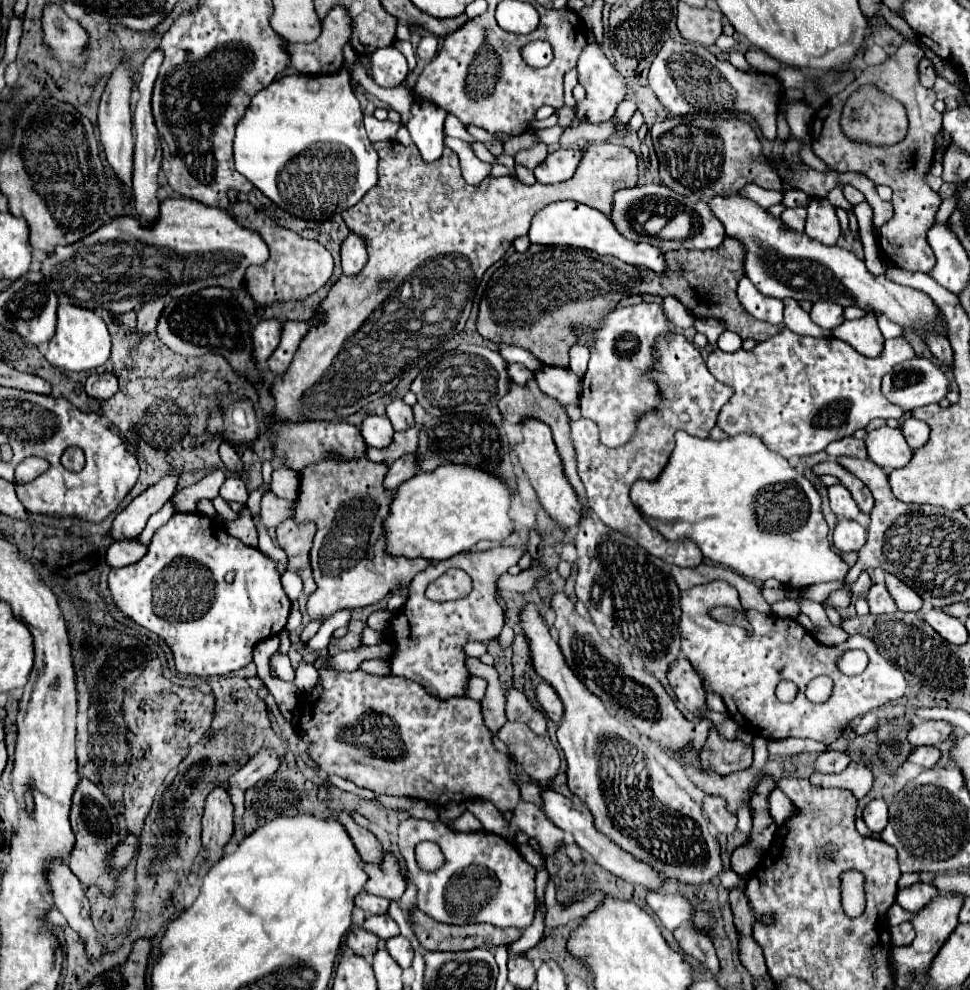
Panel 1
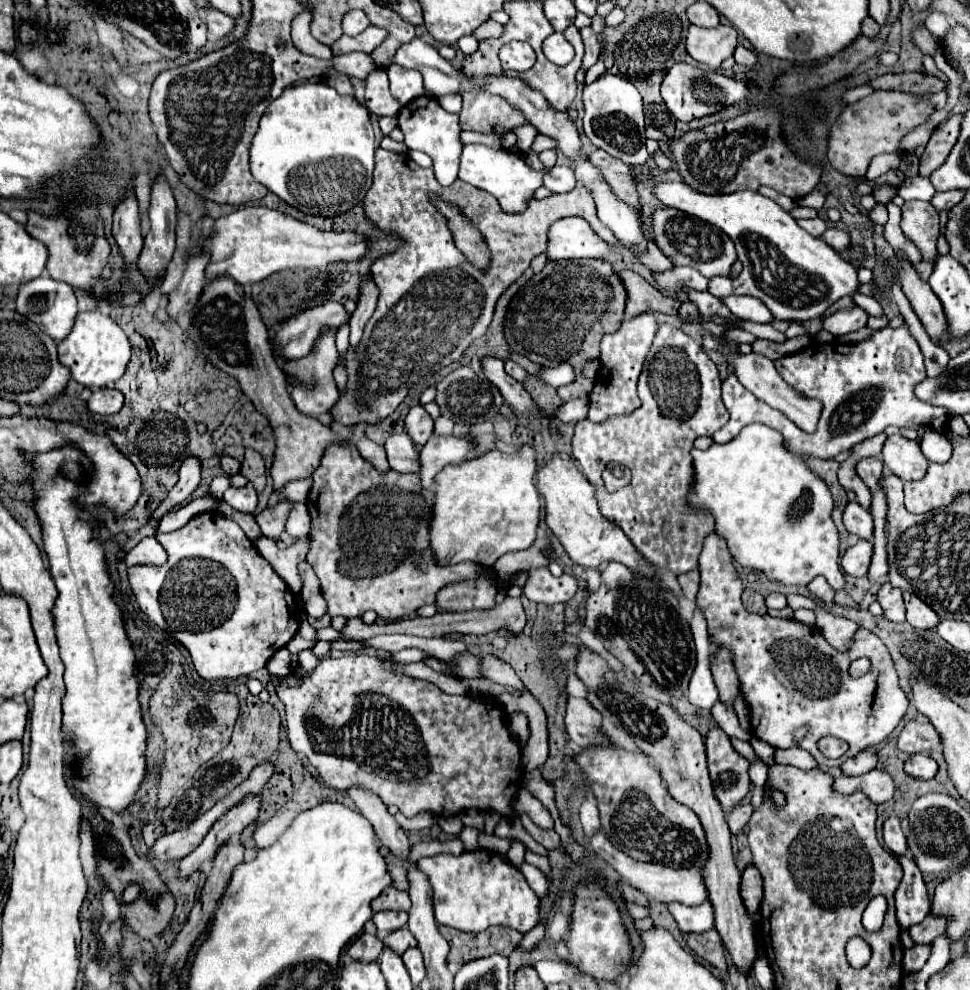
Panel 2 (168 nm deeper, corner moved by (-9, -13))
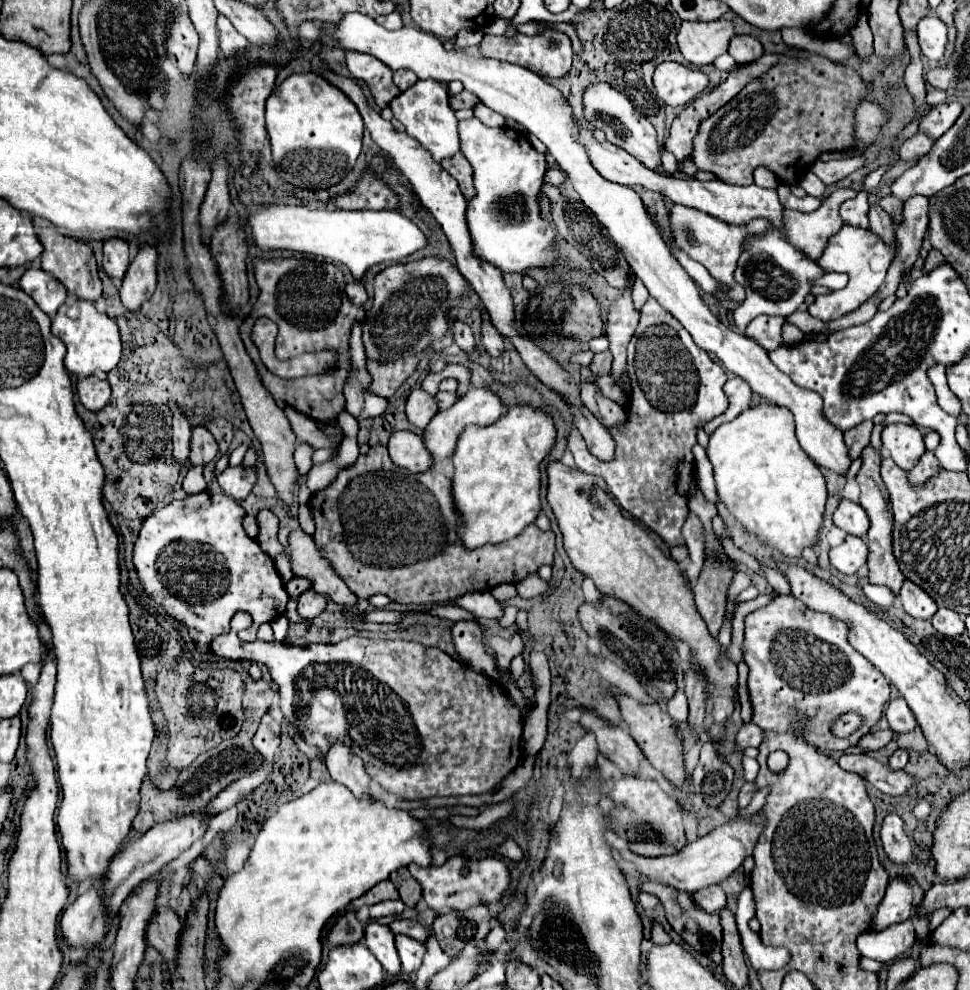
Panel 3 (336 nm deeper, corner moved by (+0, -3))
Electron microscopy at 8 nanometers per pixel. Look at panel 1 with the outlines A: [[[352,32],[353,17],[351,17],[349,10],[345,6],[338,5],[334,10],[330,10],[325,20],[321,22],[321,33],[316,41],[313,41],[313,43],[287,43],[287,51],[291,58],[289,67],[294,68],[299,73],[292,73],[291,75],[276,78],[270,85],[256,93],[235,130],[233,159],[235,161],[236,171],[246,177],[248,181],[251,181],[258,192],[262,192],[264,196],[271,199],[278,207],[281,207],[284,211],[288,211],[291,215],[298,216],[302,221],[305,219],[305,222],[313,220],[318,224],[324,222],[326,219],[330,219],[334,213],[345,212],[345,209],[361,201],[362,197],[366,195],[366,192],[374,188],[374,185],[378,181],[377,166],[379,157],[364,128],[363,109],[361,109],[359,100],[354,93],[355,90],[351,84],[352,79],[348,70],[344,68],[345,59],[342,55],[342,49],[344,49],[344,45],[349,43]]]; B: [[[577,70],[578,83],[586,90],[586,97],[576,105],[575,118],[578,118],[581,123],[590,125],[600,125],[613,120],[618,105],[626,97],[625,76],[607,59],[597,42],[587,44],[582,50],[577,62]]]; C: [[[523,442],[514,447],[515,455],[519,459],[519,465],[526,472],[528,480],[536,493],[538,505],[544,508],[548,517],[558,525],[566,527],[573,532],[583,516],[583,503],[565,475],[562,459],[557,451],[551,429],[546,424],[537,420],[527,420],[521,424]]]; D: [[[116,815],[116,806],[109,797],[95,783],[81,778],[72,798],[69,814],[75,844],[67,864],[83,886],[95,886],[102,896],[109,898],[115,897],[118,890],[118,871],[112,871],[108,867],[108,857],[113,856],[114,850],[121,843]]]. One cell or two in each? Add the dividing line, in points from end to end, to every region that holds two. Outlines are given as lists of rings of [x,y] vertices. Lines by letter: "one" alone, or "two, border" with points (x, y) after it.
A: two, border (343, 68), (333, 73), (298, 73)
B: one
C: one
D: one

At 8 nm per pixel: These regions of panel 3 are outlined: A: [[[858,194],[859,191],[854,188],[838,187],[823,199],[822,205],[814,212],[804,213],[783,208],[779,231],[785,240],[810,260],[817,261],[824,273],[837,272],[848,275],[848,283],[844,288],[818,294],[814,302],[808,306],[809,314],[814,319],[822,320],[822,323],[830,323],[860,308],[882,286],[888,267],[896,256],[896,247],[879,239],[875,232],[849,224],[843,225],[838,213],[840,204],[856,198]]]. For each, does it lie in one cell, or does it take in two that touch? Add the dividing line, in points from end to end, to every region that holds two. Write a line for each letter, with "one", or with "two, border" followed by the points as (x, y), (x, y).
A: two, border (843, 226), (827, 240), (817, 260)

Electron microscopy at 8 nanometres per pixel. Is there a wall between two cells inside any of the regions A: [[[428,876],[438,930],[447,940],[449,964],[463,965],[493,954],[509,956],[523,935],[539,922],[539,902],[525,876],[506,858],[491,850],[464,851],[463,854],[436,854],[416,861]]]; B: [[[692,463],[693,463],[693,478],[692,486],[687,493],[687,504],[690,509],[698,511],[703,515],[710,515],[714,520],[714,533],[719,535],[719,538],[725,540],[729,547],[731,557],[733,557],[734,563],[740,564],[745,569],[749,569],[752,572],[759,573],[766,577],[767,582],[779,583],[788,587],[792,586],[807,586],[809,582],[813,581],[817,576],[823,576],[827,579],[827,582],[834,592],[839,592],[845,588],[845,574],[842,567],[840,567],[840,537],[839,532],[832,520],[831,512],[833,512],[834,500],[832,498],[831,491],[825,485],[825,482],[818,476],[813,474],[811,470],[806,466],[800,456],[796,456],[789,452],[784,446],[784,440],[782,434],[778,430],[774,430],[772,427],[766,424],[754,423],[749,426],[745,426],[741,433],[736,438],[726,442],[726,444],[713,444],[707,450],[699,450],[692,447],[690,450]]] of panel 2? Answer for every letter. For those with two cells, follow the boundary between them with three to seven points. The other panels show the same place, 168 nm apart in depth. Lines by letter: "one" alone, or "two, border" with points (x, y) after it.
A: two, border (438, 925), (468, 932), (502, 925), (523, 934)
B: one

